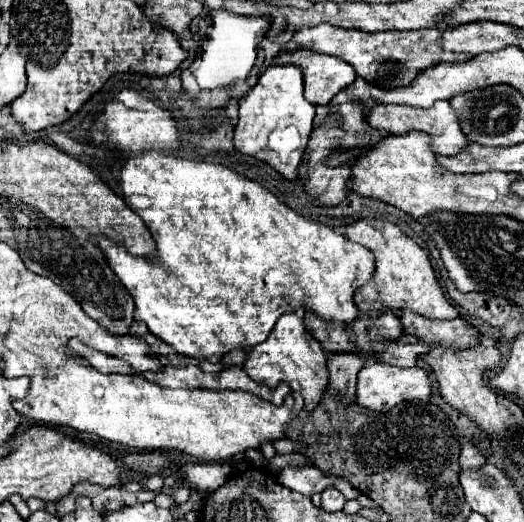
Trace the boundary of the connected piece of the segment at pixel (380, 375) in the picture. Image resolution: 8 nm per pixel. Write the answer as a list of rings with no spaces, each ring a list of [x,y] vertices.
[[[368,363],[358,373],[358,387],[356,387],[356,403],[360,403],[366,409],[374,411],[390,411],[394,405],[402,401],[430,401],[432,385],[428,379],[426,369],[422,367],[394,367],[386,363]]]

